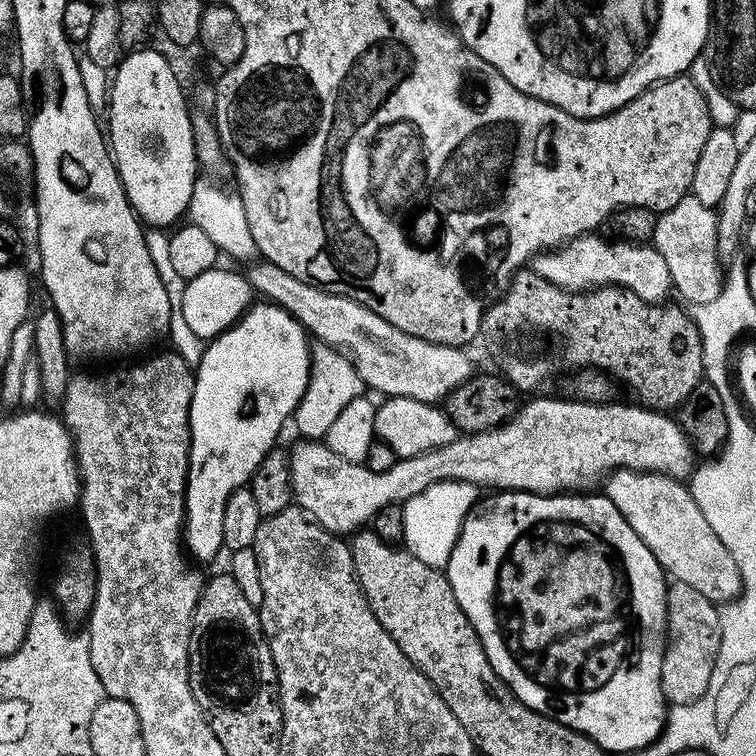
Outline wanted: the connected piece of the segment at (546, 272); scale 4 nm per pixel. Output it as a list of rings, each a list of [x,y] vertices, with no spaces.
[[[600,234],[575,236],[567,244],[533,256],[530,261],[531,271],[546,278],[546,282],[565,288],[567,292],[615,286],[626,288],[638,294],[638,298],[649,302],[663,301],[667,297],[664,295],[673,291],[666,258],[662,258],[662,254],[651,243],[634,244],[631,240],[619,238],[613,241],[613,244],[607,244]]]

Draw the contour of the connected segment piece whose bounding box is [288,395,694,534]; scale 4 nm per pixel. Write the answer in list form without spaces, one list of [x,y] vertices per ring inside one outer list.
[[[541,395],[523,405],[512,419],[507,420],[499,428],[489,432],[473,432],[457,435],[454,442],[446,446],[438,446],[426,450],[422,454],[405,456],[397,459],[390,470],[375,472],[365,464],[350,462],[338,454],[334,454],[327,446],[316,438],[304,438],[290,448],[288,465],[292,479],[292,495],[295,503],[305,508],[309,516],[327,532],[333,534],[355,533],[363,529],[382,510],[382,506],[403,504],[414,494],[426,490],[426,486],[437,484],[443,480],[465,480],[481,489],[511,490],[513,492],[539,492],[541,494],[564,494],[569,490],[584,490],[587,484],[599,481],[605,474],[617,468],[635,468],[638,472],[661,472],[663,476],[672,476],[684,482],[694,471],[692,456],[694,449],[687,434],[681,430],[679,423],[672,420],[671,415],[660,410],[653,410],[639,403],[616,404],[583,404],[575,398],[568,400],[551,400]]]

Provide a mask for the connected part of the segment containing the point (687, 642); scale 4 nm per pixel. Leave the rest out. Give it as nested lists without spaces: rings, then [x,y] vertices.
[[[668,584],[668,642],[662,658],[662,694],[669,705],[692,704],[710,686],[720,645],[720,608],[694,586]]]

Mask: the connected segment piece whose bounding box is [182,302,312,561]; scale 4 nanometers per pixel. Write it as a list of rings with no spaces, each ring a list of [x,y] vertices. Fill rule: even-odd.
[[[253,303],[248,311],[227,328],[221,336],[207,341],[200,365],[195,365],[194,394],[188,407],[188,481],[184,487],[184,527],[182,540],[186,552],[193,561],[212,560],[224,548],[222,538],[222,514],[226,502],[236,489],[245,487],[251,481],[254,470],[266,458],[266,454],[277,447],[284,423],[300,404],[302,394],[308,385],[308,369],[312,367],[309,333],[306,329],[276,303]]]

